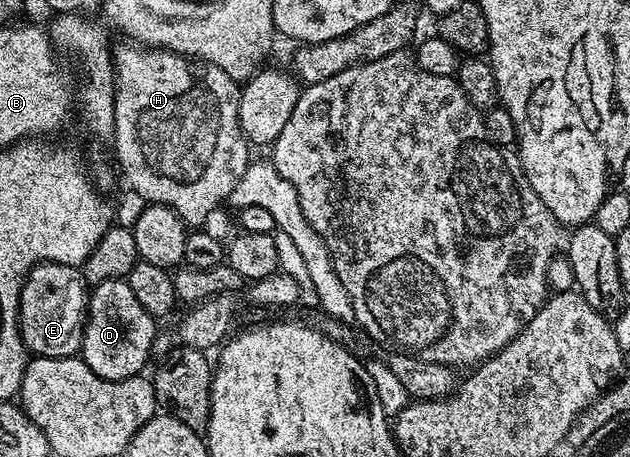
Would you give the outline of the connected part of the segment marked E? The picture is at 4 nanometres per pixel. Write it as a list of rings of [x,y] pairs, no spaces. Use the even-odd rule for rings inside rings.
[[[47,261],[33,266],[21,288],[17,326],[21,329],[21,341],[30,354],[38,357],[72,357],[81,352],[81,336],[85,330],[87,312],[87,284],[82,270],[76,265],[60,265]]]

